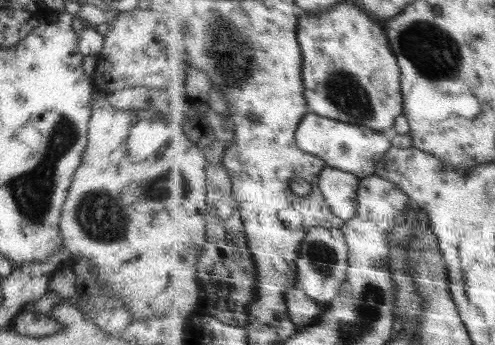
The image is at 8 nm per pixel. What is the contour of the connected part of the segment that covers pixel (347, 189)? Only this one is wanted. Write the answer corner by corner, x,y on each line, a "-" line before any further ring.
332,166
322,171
321,190
336,215
351,220
357,214
360,180
356,174

